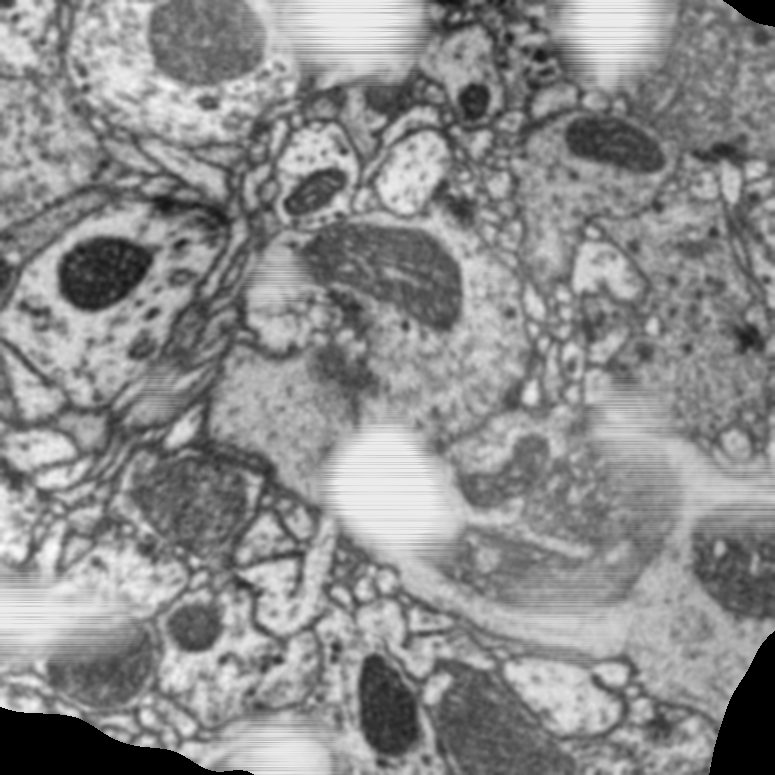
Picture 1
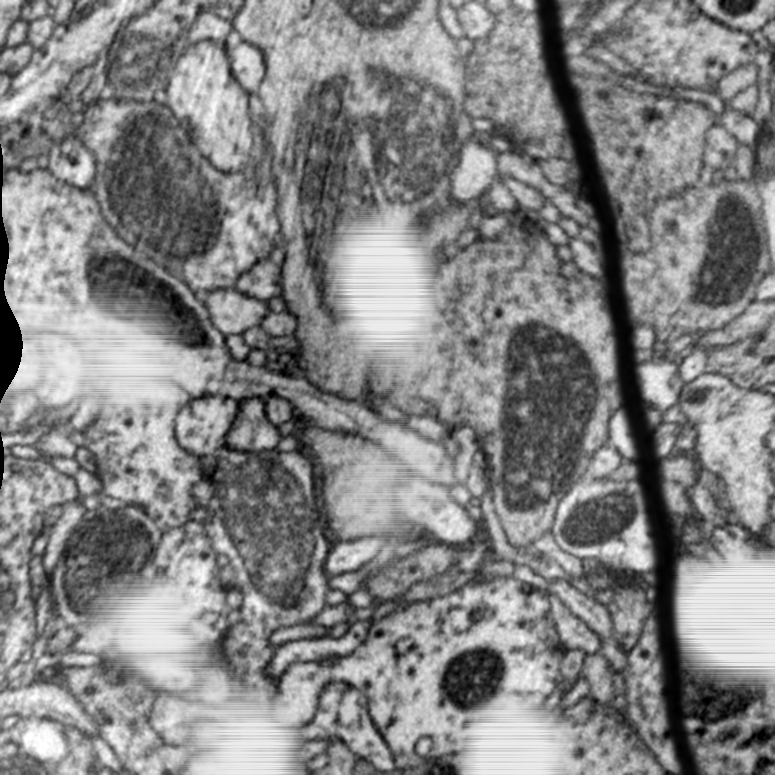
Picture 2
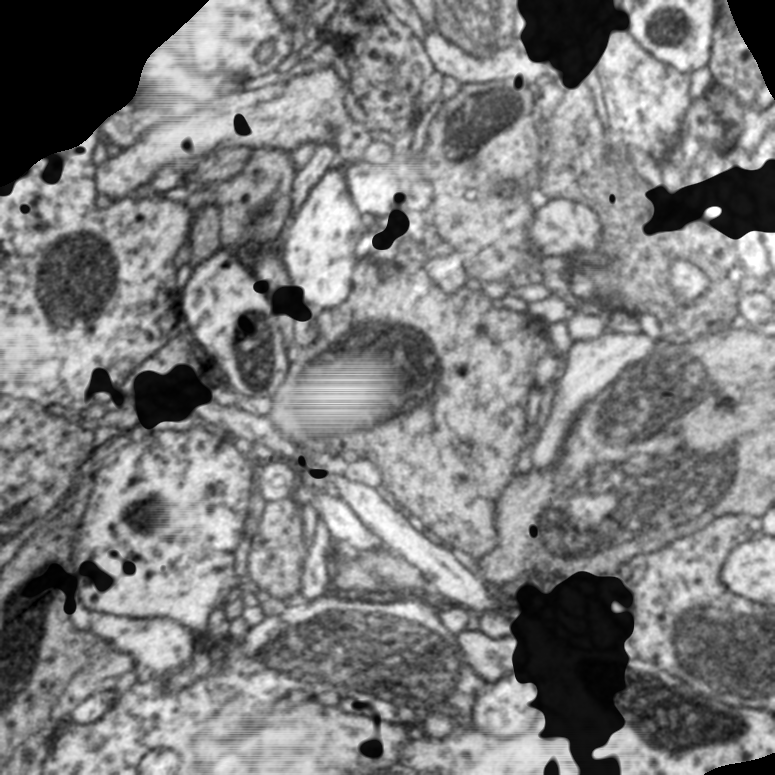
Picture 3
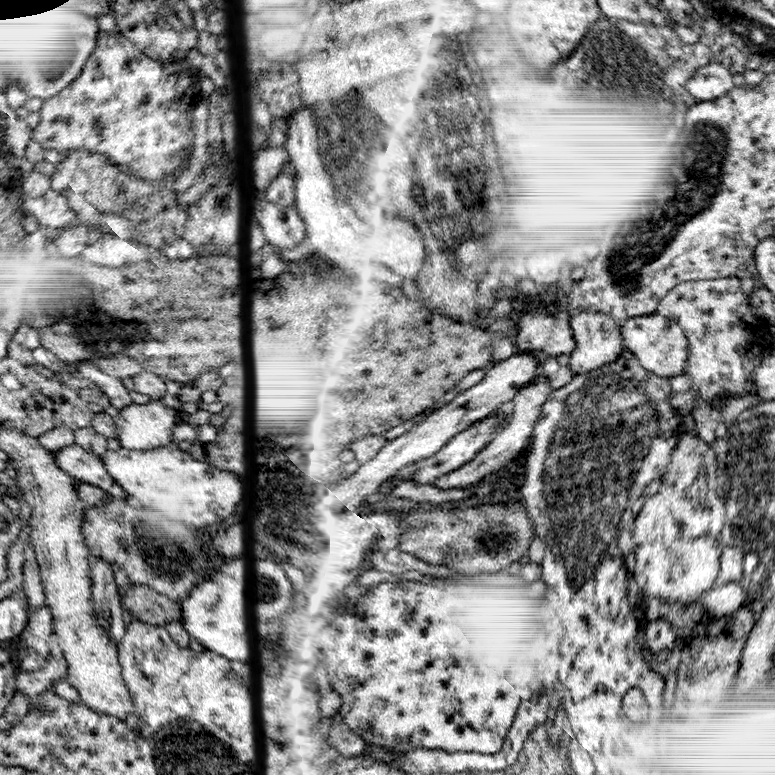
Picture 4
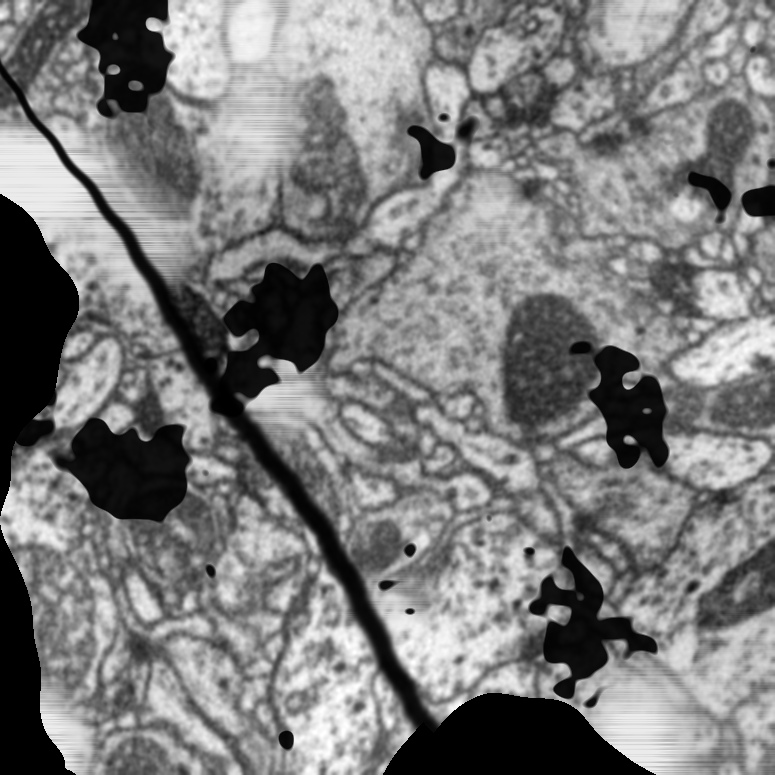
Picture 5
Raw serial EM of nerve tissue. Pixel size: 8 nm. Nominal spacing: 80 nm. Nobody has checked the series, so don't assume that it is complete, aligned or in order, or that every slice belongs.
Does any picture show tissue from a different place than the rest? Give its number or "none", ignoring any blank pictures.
none

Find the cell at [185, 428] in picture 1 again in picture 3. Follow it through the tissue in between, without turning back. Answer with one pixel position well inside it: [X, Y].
[314, 580]

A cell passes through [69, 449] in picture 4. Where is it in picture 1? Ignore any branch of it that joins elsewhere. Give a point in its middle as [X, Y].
[418, 116]

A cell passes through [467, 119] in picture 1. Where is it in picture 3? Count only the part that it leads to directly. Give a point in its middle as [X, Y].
[313, 108]

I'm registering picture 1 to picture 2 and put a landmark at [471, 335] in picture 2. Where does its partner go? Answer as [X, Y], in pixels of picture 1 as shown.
[427, 372]

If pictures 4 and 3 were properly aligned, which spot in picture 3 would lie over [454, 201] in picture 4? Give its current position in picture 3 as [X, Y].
[595, 509]

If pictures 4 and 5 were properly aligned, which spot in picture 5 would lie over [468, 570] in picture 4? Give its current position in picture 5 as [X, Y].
[407, 561]

